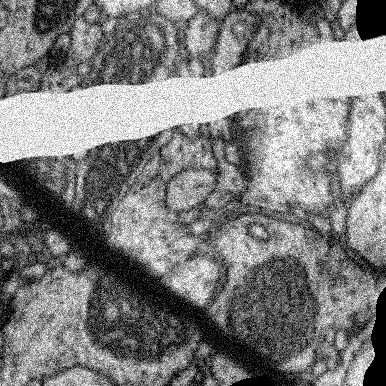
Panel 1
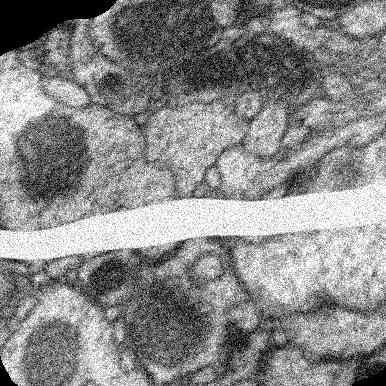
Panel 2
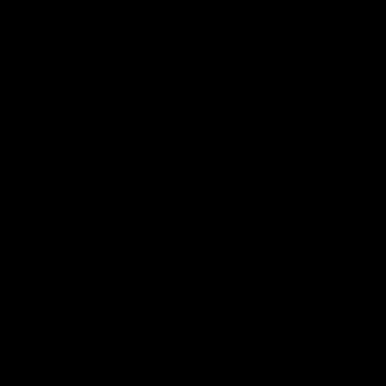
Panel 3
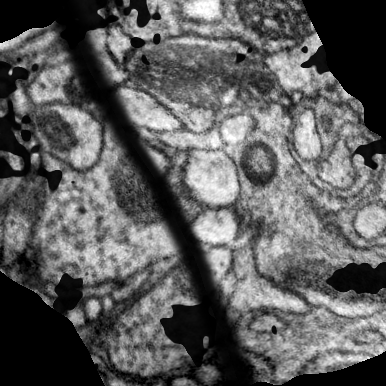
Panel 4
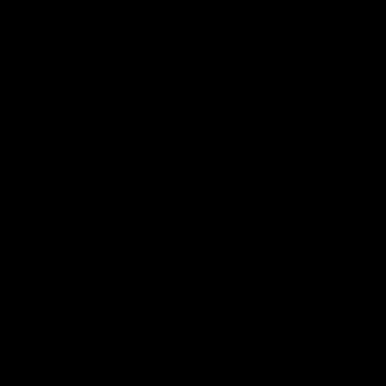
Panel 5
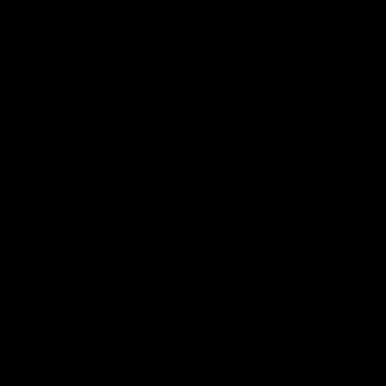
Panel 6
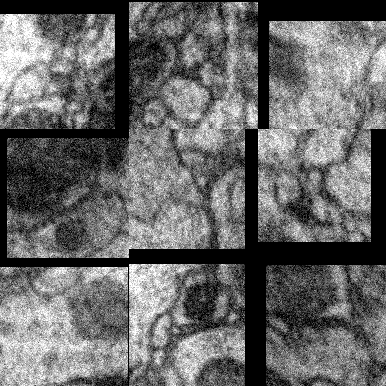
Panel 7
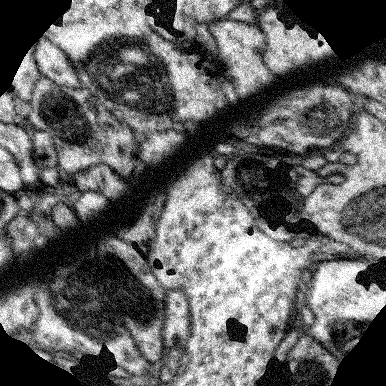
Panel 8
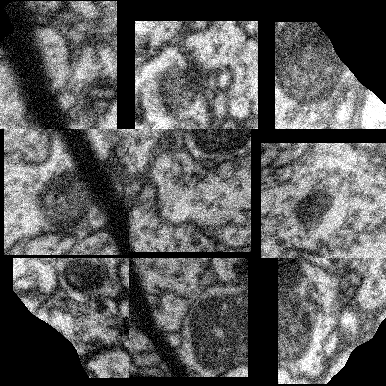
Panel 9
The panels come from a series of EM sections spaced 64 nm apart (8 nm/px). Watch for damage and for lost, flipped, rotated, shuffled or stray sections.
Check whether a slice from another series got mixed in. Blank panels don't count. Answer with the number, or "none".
4

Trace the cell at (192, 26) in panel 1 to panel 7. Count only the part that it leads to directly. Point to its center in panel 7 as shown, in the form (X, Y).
(195, 52)

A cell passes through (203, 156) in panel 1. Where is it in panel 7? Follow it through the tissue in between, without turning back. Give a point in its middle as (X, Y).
(184, 97)

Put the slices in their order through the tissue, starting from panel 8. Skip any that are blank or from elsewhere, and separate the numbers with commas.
8, 9, 7, 2, 1

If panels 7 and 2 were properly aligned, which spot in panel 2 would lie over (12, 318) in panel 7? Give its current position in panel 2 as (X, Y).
(9, 74)

